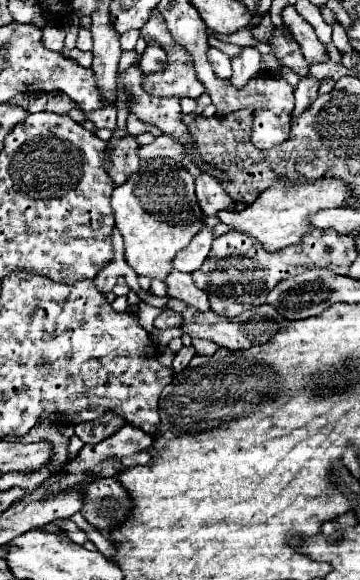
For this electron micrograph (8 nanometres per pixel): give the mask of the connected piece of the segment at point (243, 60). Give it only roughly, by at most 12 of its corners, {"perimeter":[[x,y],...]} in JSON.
{"perimeter":[[244,46],[232,58],[232,78],[242,88],[260,72],[260,52]]}

